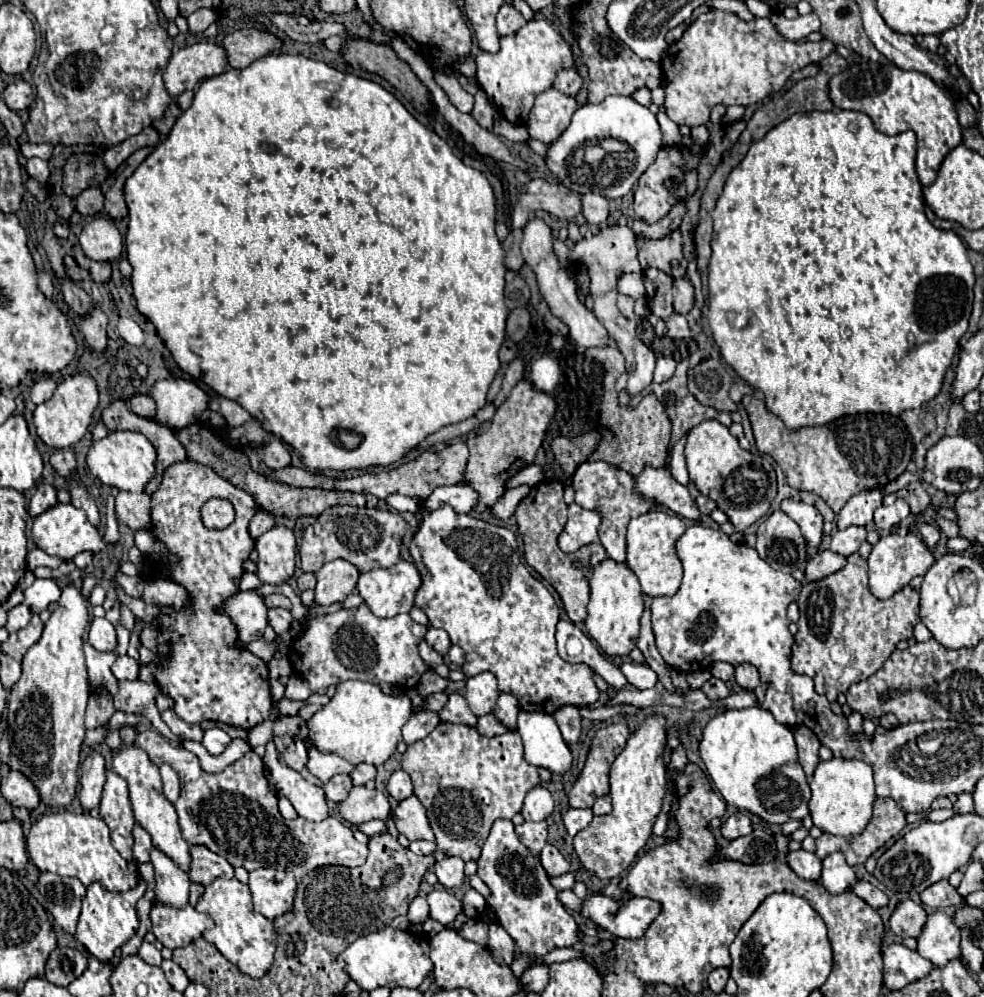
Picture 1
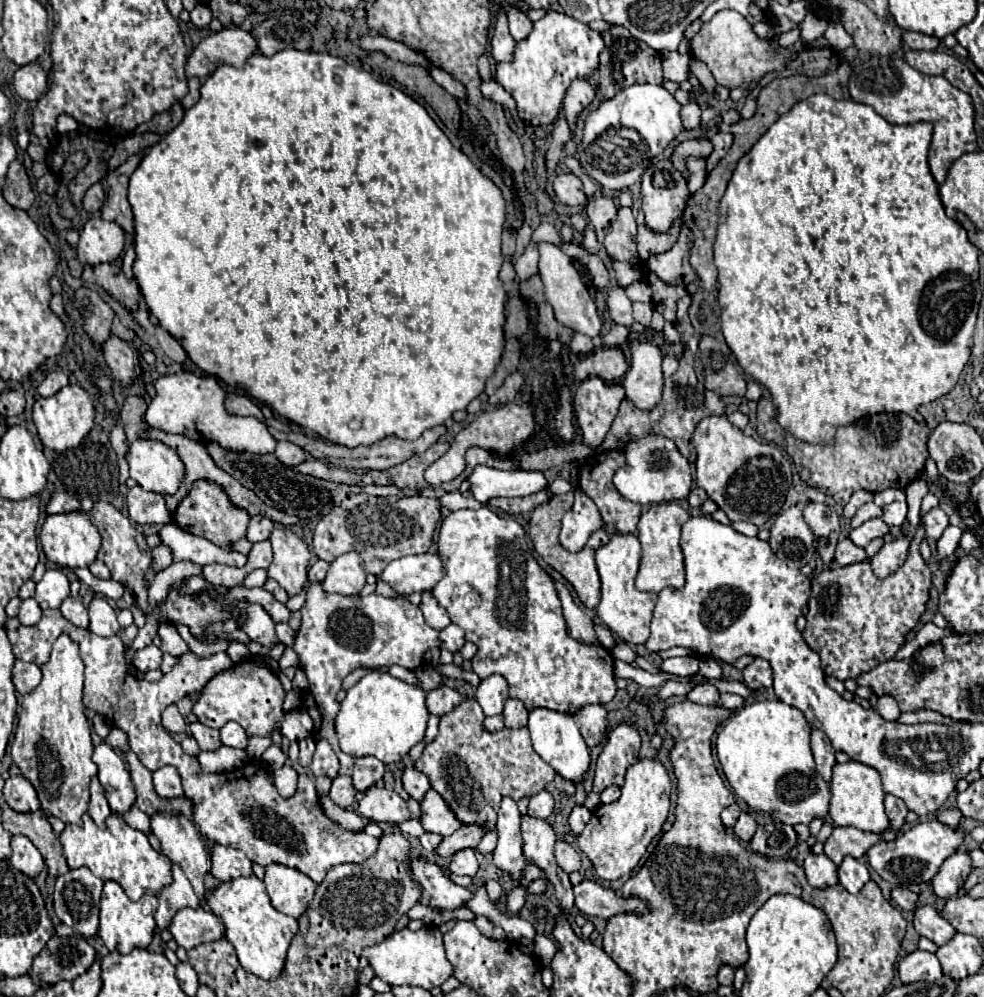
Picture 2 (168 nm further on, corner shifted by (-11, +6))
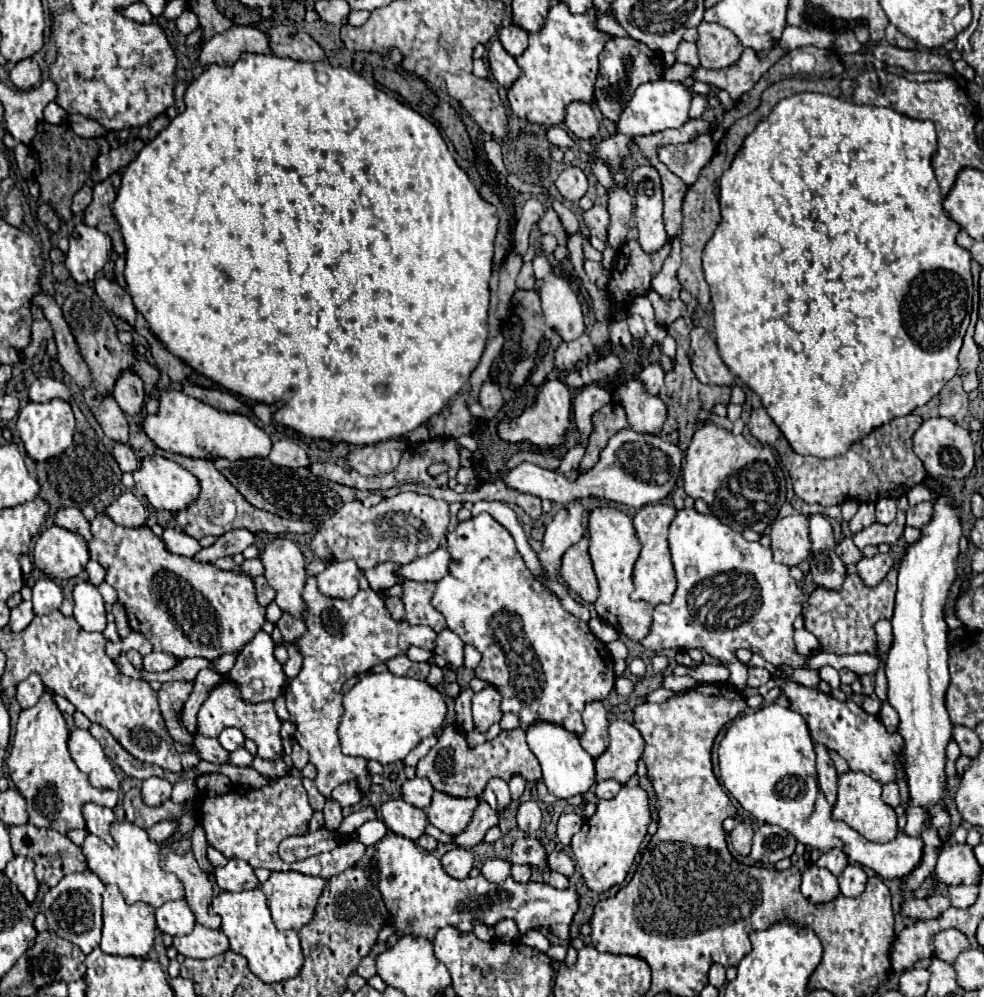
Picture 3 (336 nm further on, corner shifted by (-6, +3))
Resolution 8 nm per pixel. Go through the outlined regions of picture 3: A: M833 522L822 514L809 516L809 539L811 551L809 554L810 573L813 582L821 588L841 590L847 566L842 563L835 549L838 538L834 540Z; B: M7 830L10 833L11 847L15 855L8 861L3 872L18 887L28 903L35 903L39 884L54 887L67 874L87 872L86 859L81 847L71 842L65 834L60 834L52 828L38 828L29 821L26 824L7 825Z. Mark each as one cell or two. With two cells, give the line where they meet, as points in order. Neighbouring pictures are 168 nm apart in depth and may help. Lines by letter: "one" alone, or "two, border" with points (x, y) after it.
A: one
B: two, border (15, 855), (24, 855), (33, 861), (35, 878), (39, 883)

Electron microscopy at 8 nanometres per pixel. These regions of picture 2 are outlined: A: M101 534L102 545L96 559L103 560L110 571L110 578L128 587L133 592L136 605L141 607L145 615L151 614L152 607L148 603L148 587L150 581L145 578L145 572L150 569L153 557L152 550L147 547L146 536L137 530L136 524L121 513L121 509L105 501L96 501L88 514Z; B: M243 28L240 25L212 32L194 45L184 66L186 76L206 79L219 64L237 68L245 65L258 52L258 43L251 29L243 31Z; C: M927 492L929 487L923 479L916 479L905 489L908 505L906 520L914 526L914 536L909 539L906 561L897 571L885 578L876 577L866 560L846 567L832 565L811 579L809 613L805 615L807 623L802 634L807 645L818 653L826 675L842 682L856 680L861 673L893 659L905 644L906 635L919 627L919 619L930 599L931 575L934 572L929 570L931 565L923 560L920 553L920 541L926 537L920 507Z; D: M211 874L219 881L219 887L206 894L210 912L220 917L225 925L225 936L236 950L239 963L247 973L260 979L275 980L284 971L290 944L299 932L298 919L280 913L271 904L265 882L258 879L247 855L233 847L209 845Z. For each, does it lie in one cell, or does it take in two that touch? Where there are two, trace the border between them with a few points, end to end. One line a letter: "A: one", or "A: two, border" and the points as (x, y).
A: one
B: one
C: one
D: two, border (254, 874), (239, 876), (221, 882)

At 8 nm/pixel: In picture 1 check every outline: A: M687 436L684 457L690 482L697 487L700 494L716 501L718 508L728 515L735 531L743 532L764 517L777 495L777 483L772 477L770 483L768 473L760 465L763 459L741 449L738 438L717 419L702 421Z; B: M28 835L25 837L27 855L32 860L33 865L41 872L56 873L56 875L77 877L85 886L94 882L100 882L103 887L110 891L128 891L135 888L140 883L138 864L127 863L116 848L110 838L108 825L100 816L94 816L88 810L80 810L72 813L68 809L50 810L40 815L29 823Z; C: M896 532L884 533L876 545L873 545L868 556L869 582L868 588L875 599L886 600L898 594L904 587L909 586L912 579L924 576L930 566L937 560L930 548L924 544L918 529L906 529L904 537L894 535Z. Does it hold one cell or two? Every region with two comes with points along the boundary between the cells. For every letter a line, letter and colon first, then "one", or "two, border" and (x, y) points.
A: one
B: one
C: one

